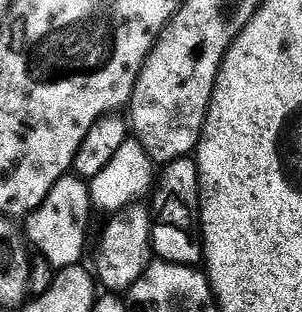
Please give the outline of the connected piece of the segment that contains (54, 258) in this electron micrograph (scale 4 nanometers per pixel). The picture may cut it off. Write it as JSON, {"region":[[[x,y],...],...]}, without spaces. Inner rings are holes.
{"region":[[[74,175],[62,177],[51,188],[49,195],[45,195],[42,203],[27,214],[26,240],[34,252],[36,249],[52,265],[52,270],[78,265],[84,260],[83,252],[87,249],[87,228],[91,225],[91,213],[93,214],[93,202],[88,182]]]}

